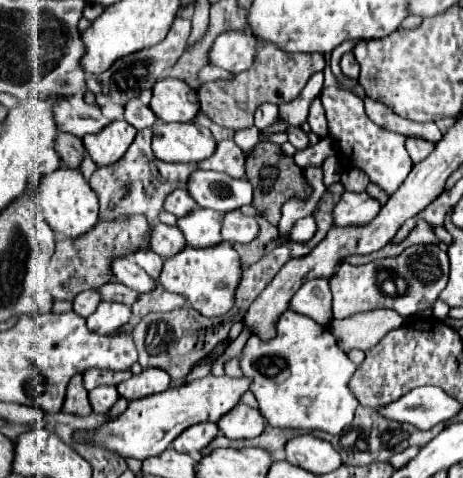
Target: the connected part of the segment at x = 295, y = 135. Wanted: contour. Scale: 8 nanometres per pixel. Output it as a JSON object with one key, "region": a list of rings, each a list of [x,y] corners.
{"region":[[[287,127],[287,137],[289,137],[289,143],[293,143],[295,145],[295,149],[303,149],[303,147],[307,147],[307,135],[301,131],[301,127]]]}

